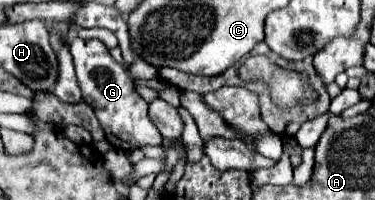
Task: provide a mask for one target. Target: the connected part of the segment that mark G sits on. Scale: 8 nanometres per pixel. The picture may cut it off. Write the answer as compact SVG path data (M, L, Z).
M73 39L71 55L75 63L77 81L83 91L83 101L89 103L107 135L115 135L129 145L161 145L161 133L155 129L147 115L147 103L135 93L133 79L127 69L115 63L107 47L99 39Z

